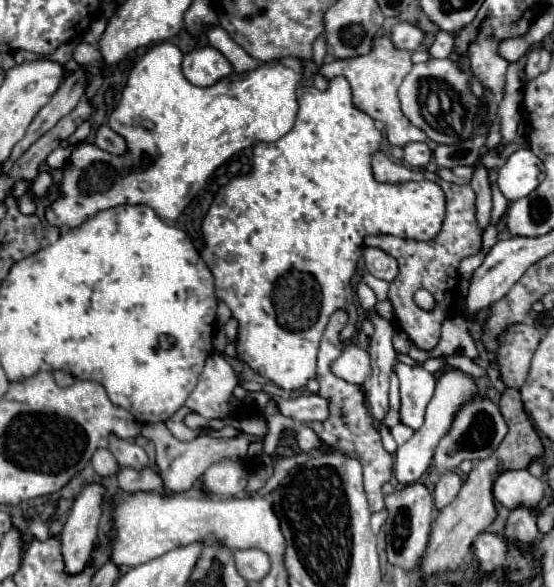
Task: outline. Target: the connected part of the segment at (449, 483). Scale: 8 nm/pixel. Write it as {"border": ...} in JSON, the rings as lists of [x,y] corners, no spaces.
{"border":[[[453,471],[441,475],[441,479],[437,481],[435,491],[433,491],[437,509],[443,509],[445,505],[449,505],[449,503],[457,497],[457,493],[459,493],[459,489],[461,489],[461,483],[463,483],[461,477],[459,477],[457,473],[453,473]]]}

